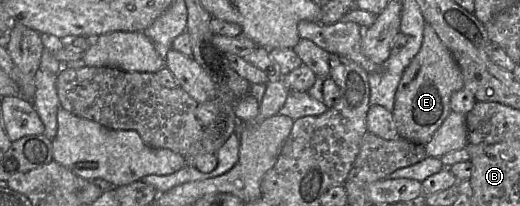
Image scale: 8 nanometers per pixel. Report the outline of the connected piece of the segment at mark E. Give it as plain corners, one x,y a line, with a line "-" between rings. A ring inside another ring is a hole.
425,23
421,48
403,72
391,111
400,137
417,144
425,145
429,142
434,132
452,112
452,94
462,88
463,75
459,65
434,29

